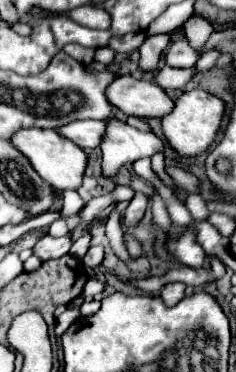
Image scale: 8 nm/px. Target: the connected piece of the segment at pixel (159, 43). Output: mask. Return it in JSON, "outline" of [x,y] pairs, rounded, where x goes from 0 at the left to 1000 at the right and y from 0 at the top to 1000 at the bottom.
{"outline":[[[636,94],[619,110],[593,121],[593,180],[610,191],[661,185],[686,137],[712,126],[720,99],[712,94]]]}

